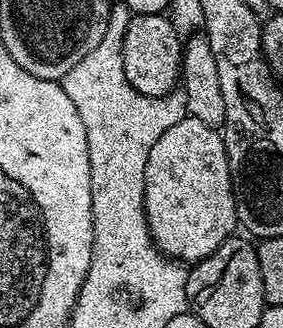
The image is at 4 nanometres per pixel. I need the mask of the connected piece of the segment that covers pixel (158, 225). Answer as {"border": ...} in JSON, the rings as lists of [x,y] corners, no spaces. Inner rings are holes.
{"border":[[[187,116],[169,126],[145,162],[145,210],[153,242],[180,262],[204,260],[236,231],[235,195],[220,129]]]}

